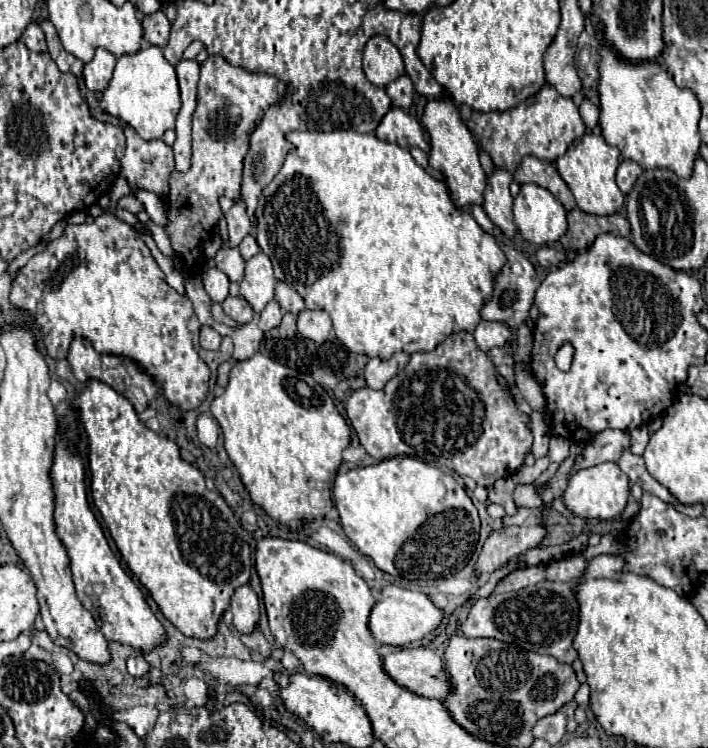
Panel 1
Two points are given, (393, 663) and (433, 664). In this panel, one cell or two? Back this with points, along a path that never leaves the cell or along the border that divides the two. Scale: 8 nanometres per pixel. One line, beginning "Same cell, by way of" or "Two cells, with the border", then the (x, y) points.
Same cell, by way of (413, 661)

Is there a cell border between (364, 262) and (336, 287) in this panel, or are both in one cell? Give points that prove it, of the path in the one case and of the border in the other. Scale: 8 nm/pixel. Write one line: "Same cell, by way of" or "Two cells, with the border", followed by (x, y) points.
Same cell, by way of (338, 280)

